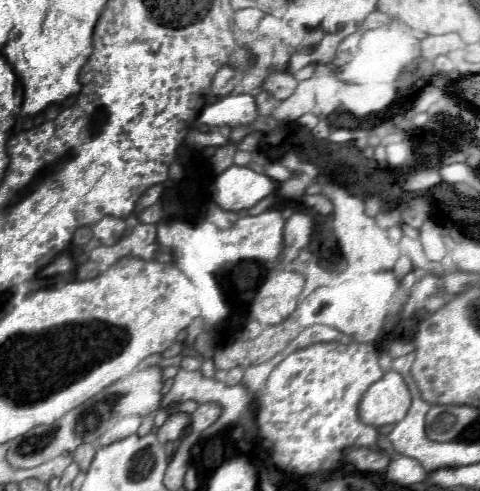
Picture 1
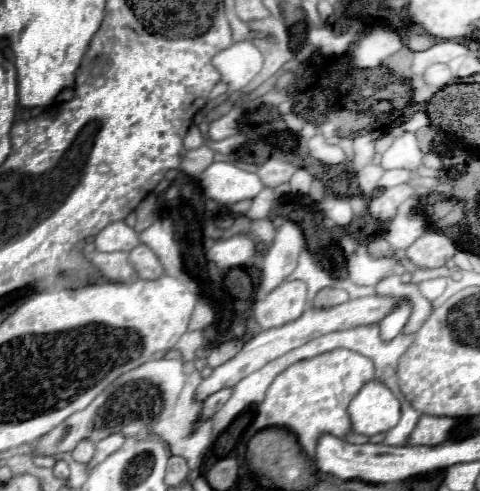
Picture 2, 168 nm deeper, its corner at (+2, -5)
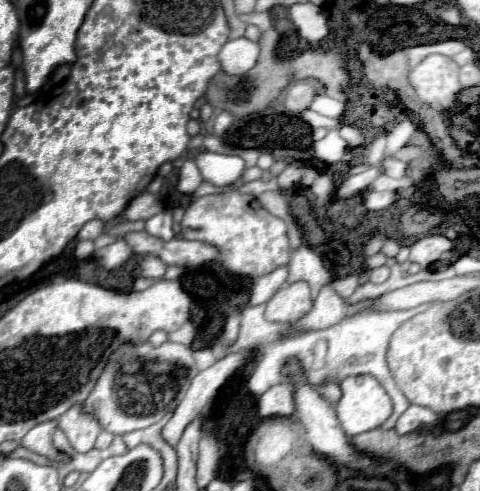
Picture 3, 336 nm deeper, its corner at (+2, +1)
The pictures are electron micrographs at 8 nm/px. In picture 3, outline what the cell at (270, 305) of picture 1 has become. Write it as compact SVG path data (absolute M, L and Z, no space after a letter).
M304 281L290 283L282 287L268 303L266 303L266 319L276 323L290 323L302 317L306 309L310 309L312 297L310 287Z

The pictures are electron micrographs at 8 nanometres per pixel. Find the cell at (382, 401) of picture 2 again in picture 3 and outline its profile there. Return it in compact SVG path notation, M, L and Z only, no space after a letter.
M372 375L346 377L336 415L348 437L378 429L392 415L392 399Z

